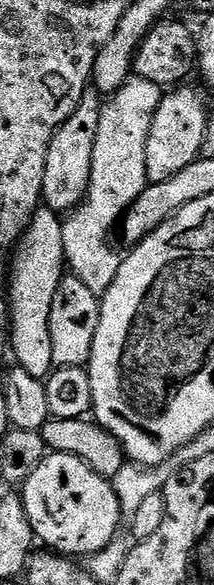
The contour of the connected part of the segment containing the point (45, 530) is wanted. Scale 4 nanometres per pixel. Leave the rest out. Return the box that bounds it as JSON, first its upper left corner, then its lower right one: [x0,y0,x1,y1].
[22,452,122,558]

